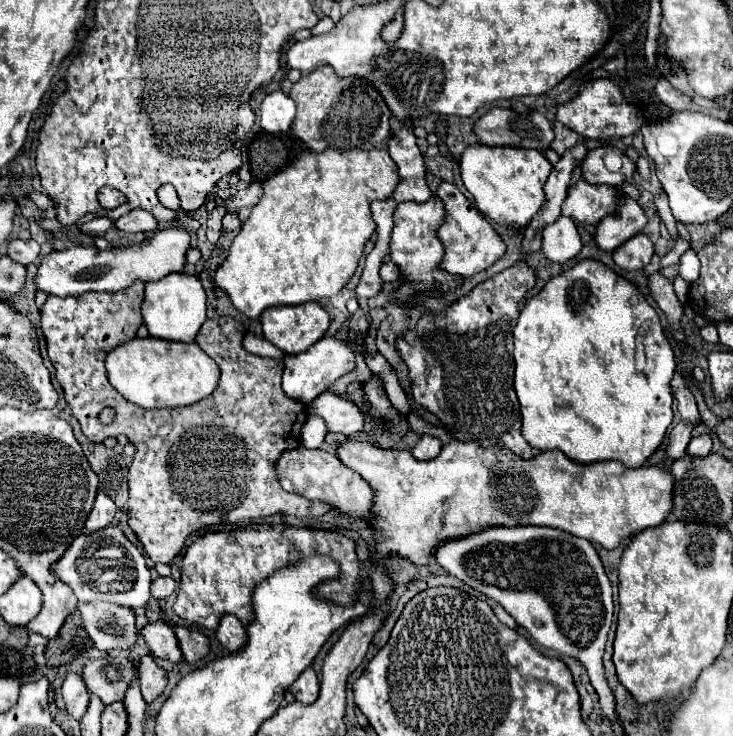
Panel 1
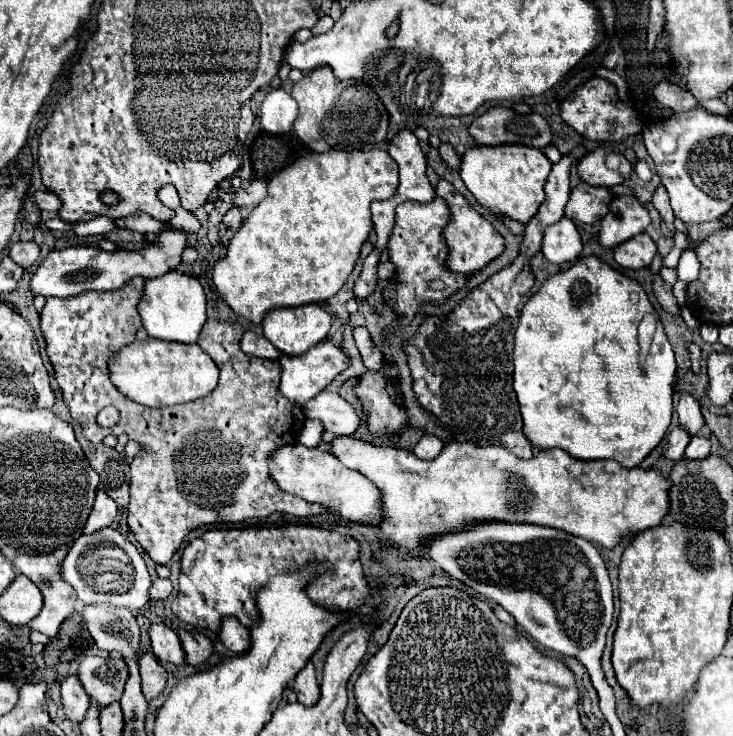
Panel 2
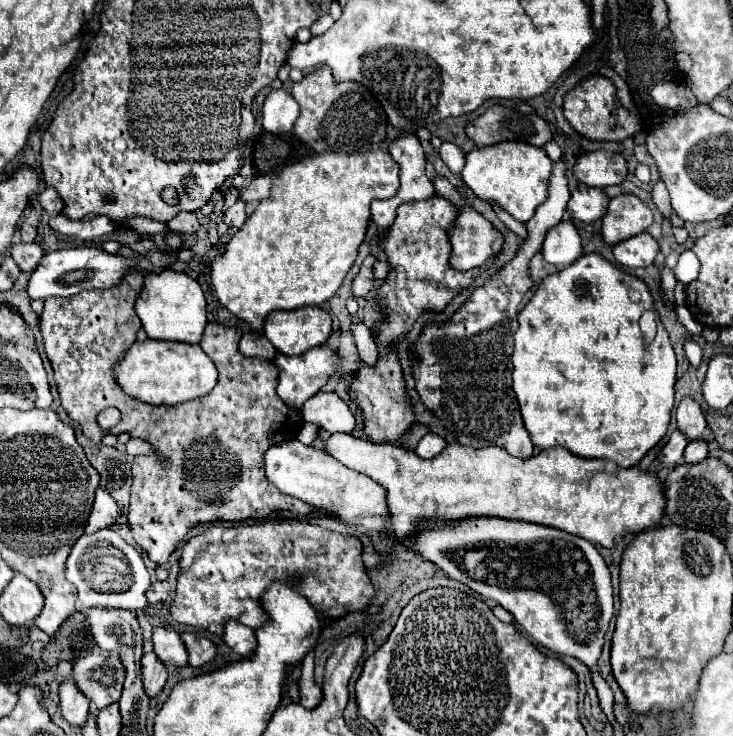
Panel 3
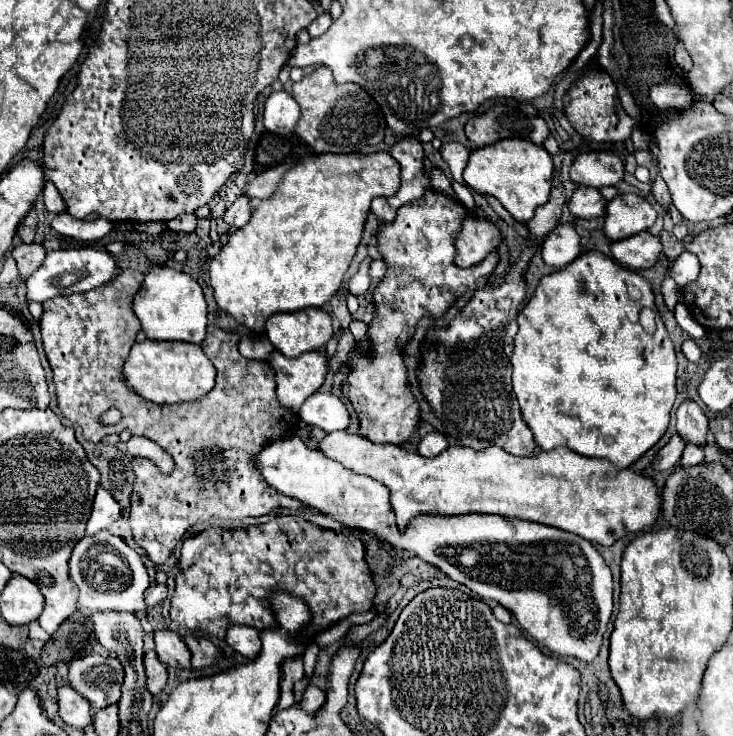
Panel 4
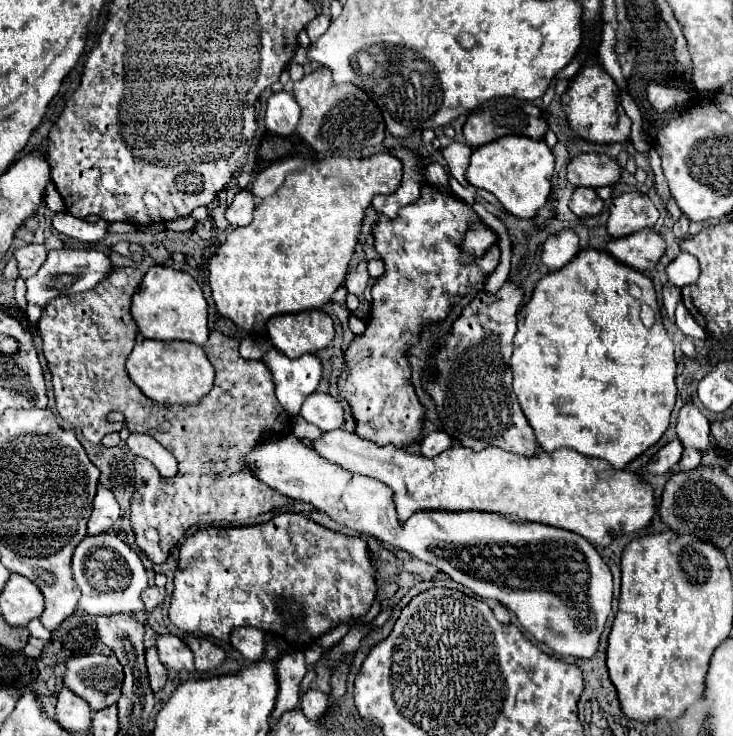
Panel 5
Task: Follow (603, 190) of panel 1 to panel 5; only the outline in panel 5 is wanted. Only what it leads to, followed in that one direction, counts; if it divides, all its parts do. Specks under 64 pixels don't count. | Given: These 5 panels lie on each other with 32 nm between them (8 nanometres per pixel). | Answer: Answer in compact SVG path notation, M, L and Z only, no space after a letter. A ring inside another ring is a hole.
M576 188L572 194L572 200L570 200L570 210L580 218L600 214L602 206L604 206L604 202L598 198L596 190L592 190L592 188Z

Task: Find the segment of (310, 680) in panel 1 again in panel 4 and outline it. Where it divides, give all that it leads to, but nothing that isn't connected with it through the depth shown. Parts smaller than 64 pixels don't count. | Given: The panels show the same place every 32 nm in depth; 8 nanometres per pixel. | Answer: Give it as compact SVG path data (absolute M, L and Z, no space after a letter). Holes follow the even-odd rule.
M312 642L312 644L306 648L306 652L304 652L304 668L306 668L306 676L310 676L310 674L314 672L314 664L316 664L316 660L318 660L318 652L320 652L320 648L318 648L316 642ZM310 684L310 686L306 688L302 700L300 700L302 710L304 710L306 714L314 716L316 712L320 712L320 710L324 708L324 704L326 704L326 694L324 694L320 688L316 688L316 686Z

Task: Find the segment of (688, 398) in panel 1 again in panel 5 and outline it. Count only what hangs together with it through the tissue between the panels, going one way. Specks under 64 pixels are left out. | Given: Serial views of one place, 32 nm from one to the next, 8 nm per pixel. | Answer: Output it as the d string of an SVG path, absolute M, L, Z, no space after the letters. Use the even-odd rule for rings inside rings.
M692 404L682 406L676 430L678 440L682 442L684 448L694 448L702 454L710 450L710 422L702 416L702 412L696 406Z

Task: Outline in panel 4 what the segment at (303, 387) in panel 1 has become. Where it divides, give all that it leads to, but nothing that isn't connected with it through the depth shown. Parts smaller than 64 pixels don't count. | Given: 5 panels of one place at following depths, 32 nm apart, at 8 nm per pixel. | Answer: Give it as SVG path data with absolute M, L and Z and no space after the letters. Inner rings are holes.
M274 350L266 362L276 374L276 396L290 412L298 412L304 400L322 386L328 370L328 358L322 350L306 352L298 358L286 358Z

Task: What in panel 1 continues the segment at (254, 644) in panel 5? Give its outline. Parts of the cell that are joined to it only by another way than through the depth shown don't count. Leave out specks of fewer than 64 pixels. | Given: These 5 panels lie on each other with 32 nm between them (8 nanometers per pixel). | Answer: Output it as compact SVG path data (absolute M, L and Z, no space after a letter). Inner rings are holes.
M228 614L220 620L220 626L216 630L216 638L220 640L220 644L226 650L238 652L240 648L244 648L246 640L248 640L248 634L246 634L246 628L240 624L240 620L236 616Z

